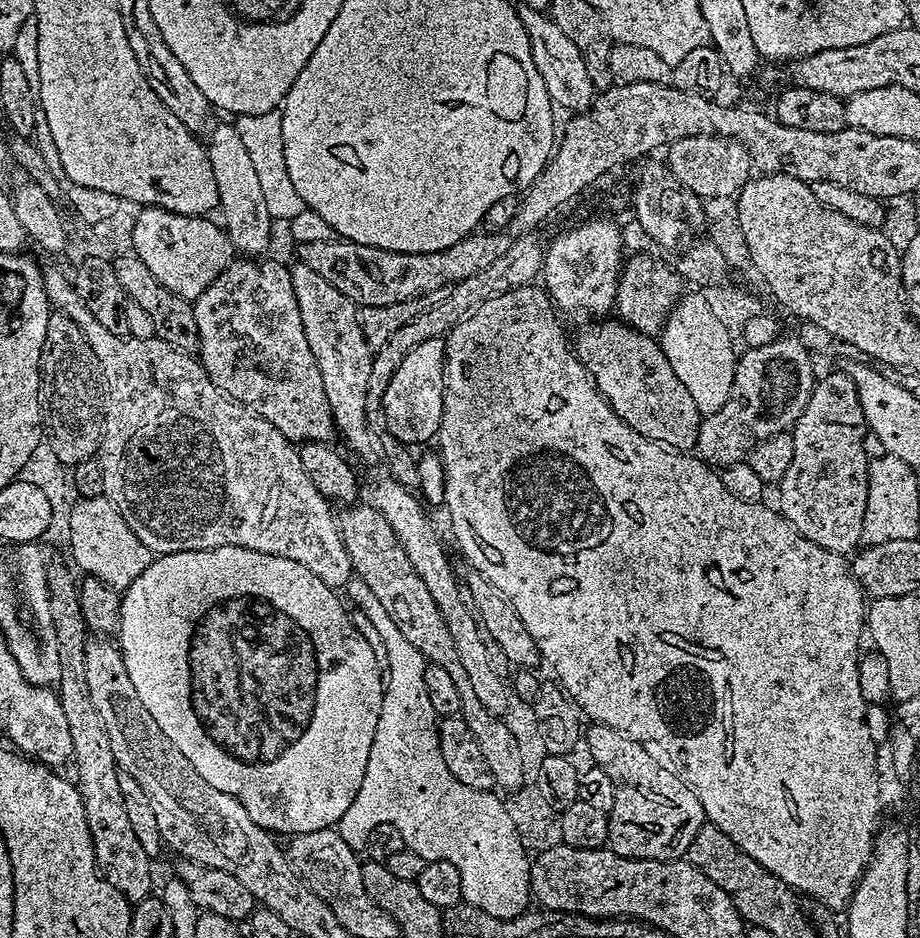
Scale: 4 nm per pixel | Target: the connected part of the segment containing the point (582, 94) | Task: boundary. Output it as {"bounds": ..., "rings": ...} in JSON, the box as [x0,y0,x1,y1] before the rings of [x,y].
{"bounds":[519,8,594,110],"rings":[[[532,8],[519,9],[520,21],[524,23],[530,42],[534,66],[542,82],[546,82],[548,97],[552,99],[553,105],[559,107],[561,104],[564,108],[572,108],[571,110],[587,109],[594,99],[594,91],[592,92],[592,84],[588,81],[588,68],[584,65],[583,58],[585,55],[578,46],[574,46],[574,42],[570,42],[570,38],[566,38],[566,34],[562,34],[562,30],[558,30],[551,15],[541,12],[535,12]]]}

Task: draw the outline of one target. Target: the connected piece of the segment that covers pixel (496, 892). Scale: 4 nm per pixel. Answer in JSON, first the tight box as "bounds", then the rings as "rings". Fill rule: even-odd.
{"bounds":[334,578,530,920],"rings":[[[356,578],[347,585],[346,592],[364,611],[370,627],[376,631],[378,639],[384,643],[382,660],[386,665],[386,679],[383,681],[384,697],[381,704],[381,716],[377,724],[373,746],[369,754],[369,764],[365,770],[365,778],[350,808],[336,824],[334,830],[346,842],[346,846],[357,850],[367,849],[370,834],[385,826],[391,826],[402,834],[405,845],[414,850],[426,861],[441,860],[450,862],[458,870],[461,879],[463,903],[478,906],[478,910],[486,910],[486,914],[494,914],[499,920],[510,920],[529,911],[530,900],[530,852],[522,839],[522,832],[516,829],[516,820],[508,813],[508,808],[495,796],[495,791],[474,790],[466,786],[466,782],[456,784],[455,780],[432,780],[432,776],[448,776],[450,770],[442,758],[438,724],[432,703],[426,694],[425,670],[429,662],[420,653],[420,648],[398,630],[398,622],[390,616],[386,606],[378,602],[374,590]]]}

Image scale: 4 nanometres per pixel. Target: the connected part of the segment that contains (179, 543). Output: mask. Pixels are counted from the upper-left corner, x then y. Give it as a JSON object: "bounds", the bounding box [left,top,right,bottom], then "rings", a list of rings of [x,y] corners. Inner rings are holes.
{"bounds":[44,268,353,590],"rings":[[[56,268],[47,269],[44,275],[44,285],[48,291],[49,305],[53,309],[63,312],[65,316],[69,316],[74,322],[78,322],[82,334],[86,334],[86,340],[90,342],[90,348],[100,359],[100,371],[106,389],[104,436],[100,439],[98,453],[98,459],[104,471],[104,496],[115,504],[117,510],[121,512],[122,518],[126,520],[126,524],[138,536],[143,546],[148,547],[151,553],[161,556],[171,552],[210,550],[218,546],[242,546],[246,550],[258,550],[262,553],[290,558],[294,562],[306,566],[306,570],[310,570],[310,574],[316,574],[322,582],[326,582],[326,586],[335,590],[343,589],[353,579],[352,559],[344,544],[344,535],[340,533],[338,516],[332,513],[333,505],[330,503],[329,497],[321,494],[318,486],[314,486],[314,482],[306,474],[300,461],[297,445],[293,444],[291,440],[287,440],[278,430],[274,430],[274,426],[270,422],[249,412],[242,405],[235,404],[229,396],[220,392],[195,355],[182,352],[173,344],[167,344],[165,340],[155,338],[143,340],[131,335],[110,334],[110,330],[106,330],[100,322],[97,322],[94,315],[90,314],[90,311],[80,301],[79,294],[73,287],[73,281],[68,276],[64,277]]]}

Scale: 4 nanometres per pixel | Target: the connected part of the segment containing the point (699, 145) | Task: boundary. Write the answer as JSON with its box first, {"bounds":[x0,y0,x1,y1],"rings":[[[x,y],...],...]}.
{"bounds":[666,136,750,202],"rings":[[[687,136],[667,145],[667,152],[666,167],[673,179],[685,192],[704,200],[706,198],[709,202],[715,202],[720,197],[735,197],[750,176],[745,157],[719,136]]]}

